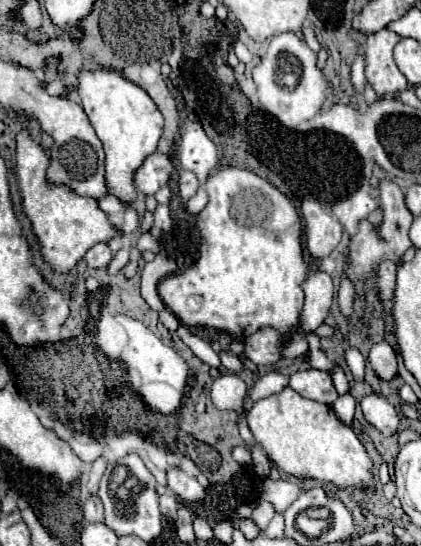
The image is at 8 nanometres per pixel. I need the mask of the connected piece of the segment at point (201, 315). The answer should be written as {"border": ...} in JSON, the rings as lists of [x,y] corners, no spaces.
{"border":[[[226,166],[226,168],[220,168],[216,172],[212,172],[206,180],[206,192],[210,196],[210,202],[208,206],[196,216],[196,228],[198,228],[198,234],[202,238],[200,242],[200,250],[198,250],[198,256],[196,256],[196,262],[192,262],[192,266],[186,266],[186,270],[182,272],[176,272],[176,274],[170,274],[166,276],[160,284],[158,284],[158,294],[164,302],[166,308],[172,310],[172,314],[184,324],[184,326],[206,326],[206,328],[216,328],[216,330],[222,330],[226,332],[228,336],[244,342],[246,338],[250,338],[252,334],[256,334],[258,330],[264,330],[264,328],[274,328],[282,340],[290,340],[292,338],[292,330],[300,326],[300,312],[302,312],[302,306],[304,306],[304,290],[302,290],[302,284],[304,280],[308,278],[308,266],[304,264],[302,260],[302,242],[300,242],[300,236],[302,236],[302,222],[300,222],[300,216],[296,212],[296,208],[292,206],[292,202],[282,194],[278,192],[272,184],[268,184],[264,178],[256,176],[254,172],[250,170],[242,170],[242,168],[232,168],[232,166]]]}

